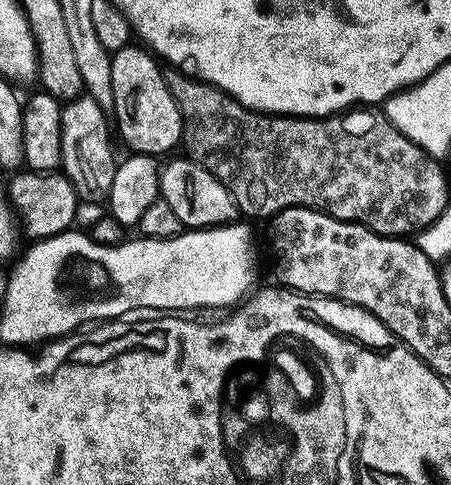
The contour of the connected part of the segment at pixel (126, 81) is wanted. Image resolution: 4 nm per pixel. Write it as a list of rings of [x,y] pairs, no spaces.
[[[133,43],[122,51],[112,54],[112,66],[114,67],[114,107],[116,108],[114,125],[116,129],[120,128],[120,137],[132,148],[131,152],[141,157],[164,159],[172,155],[167,153],[174,152],[176,148],[179,150],[184,140],[184,120],[174,95],[170,95],[170,87],[166,87],[165,70],[161,62],[147,48]]]

